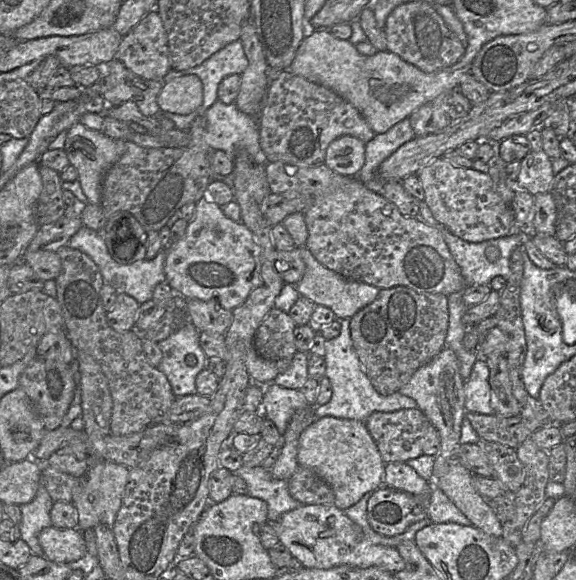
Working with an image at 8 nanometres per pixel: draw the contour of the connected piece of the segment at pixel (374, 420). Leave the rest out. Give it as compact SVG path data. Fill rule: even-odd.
M419 408L373 412L364 422L384 463L404 462L422 455L436 456L440 450L437 429Z

